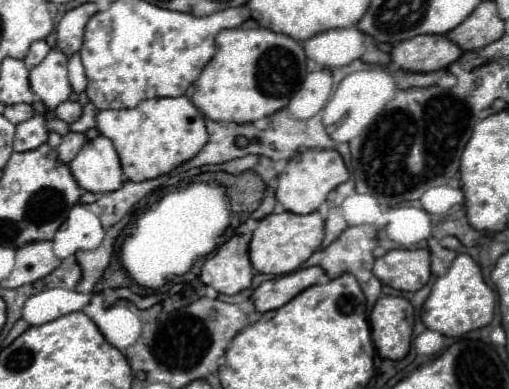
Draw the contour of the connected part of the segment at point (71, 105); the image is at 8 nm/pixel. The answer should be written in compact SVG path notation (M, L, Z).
M69 100L63 102L63 104L59 104L59 106L55 108L55 116L57 116L59 120L65 120L67 124L79 120L81 114L83 114L83 108L81 108L77 102L69 102Z

